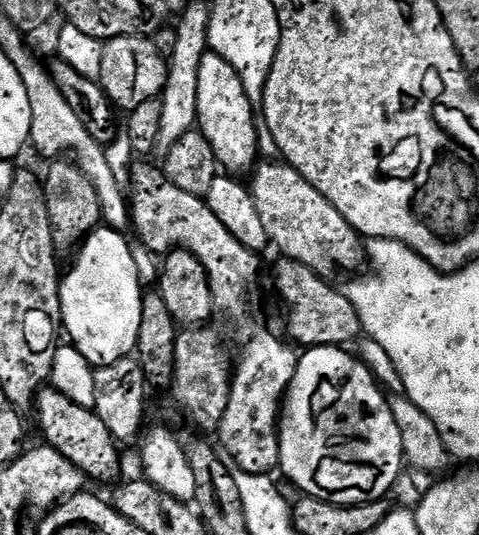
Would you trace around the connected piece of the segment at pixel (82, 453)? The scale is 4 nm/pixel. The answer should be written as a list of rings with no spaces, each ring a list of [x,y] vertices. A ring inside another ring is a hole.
[[[43,388],[36,399],[38,426],[42,429],[45,445],[56,448],[65,458],[69,458],[79,470],[98,482],[110,482],[121,472],[122,458],[118,455],[119,443],[114,441],[112,432],[104,425],[104,420],[94,409],[73,402],[64,392],[53,388]]]

